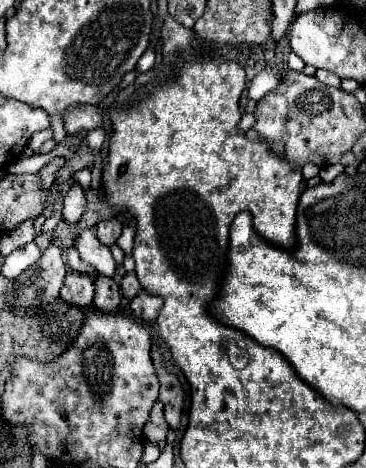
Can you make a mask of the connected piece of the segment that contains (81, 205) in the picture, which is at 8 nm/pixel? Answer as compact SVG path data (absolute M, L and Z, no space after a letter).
M73 183L71 189L67 191L65 195L65 201L63 201L65 209L63 209L63 219L67 223L77 223L85 211L85 195L83 195L83 189L79 183Z

